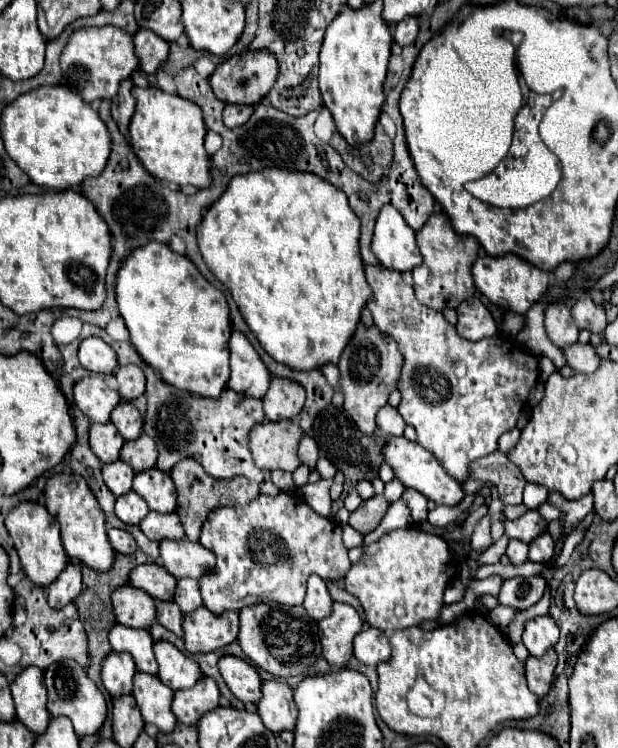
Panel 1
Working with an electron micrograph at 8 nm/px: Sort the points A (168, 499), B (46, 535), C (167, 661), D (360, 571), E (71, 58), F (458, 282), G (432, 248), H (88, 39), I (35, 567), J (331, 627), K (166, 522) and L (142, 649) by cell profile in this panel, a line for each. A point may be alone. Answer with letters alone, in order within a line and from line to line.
A
B I
C
D
E H
F G
J
K
L

